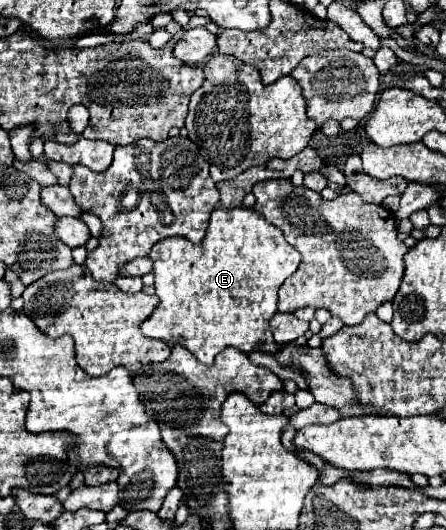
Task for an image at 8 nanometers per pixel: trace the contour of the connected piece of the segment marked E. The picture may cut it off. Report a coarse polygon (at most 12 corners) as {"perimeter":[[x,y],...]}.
{"perimeter":[[256,210],[150,250],[144,336],[204,364],[276,354],[300,252]]}

